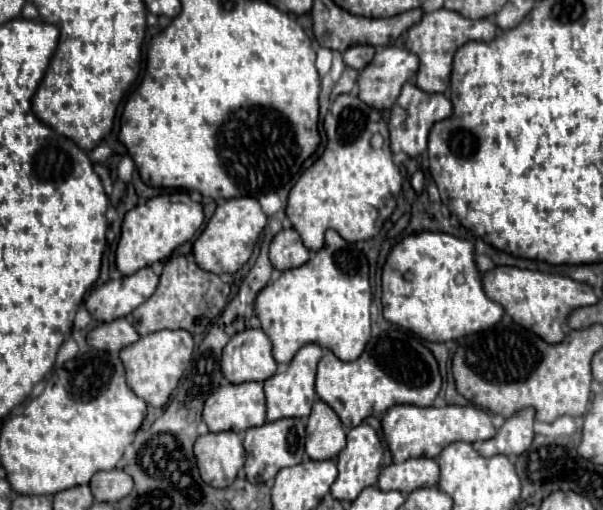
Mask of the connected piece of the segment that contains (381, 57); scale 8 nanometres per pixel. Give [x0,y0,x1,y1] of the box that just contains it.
[359,47,419,109]

